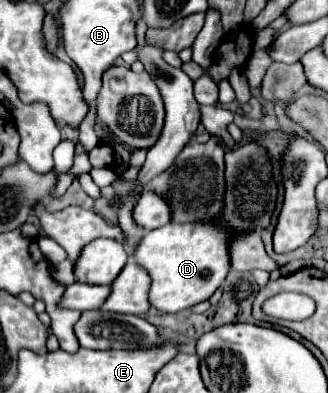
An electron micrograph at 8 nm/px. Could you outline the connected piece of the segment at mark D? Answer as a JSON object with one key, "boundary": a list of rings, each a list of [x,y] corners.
{"boundary":[[[167,224],[163,228],[151,230],[145,234],[141,244],[137,246],[133,258],[147,268],[151,276],[151,290],[149,290],[149,302],[153,308],[161,312],[181,312],[185,308],[191,308],[207,298],[223,284],[225,276],[229,274],[229,240],[225,240],[225,228],[213,228],[213,224]]]}

